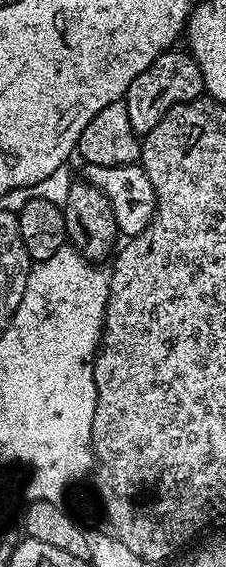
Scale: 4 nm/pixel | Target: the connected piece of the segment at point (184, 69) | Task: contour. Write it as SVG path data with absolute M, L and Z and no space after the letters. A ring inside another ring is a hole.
M168 49L157 57L157 61L153 61L153 65L149 65L149 69L145 69L145 73L135 78L133 85L129 85L125 96L129 109L129 125L133 125L136 135L147 135L153 125L157 125L157 121L161 121L161 117L165 117L165 113L173 109L173 105L198 99L204 91L201 69L194 57L183 49Z

